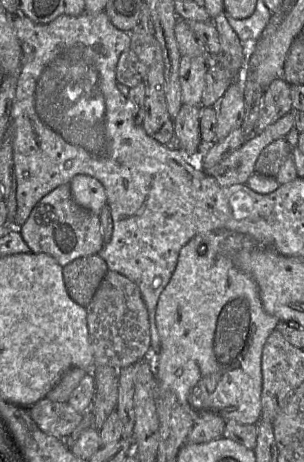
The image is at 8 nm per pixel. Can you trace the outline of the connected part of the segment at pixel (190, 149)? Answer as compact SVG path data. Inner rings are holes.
M182 104L179 113L173 120L174 142L189 157L198 152L201 138L199 129L200 106Z

